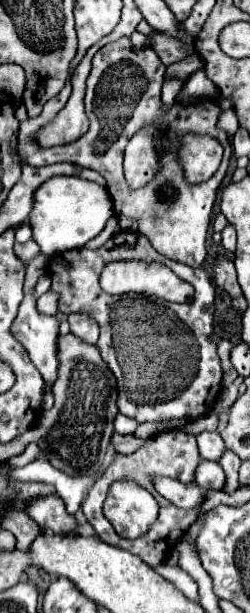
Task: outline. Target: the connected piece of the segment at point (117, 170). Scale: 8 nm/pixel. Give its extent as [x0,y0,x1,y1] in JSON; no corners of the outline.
[18,38,232,268]

